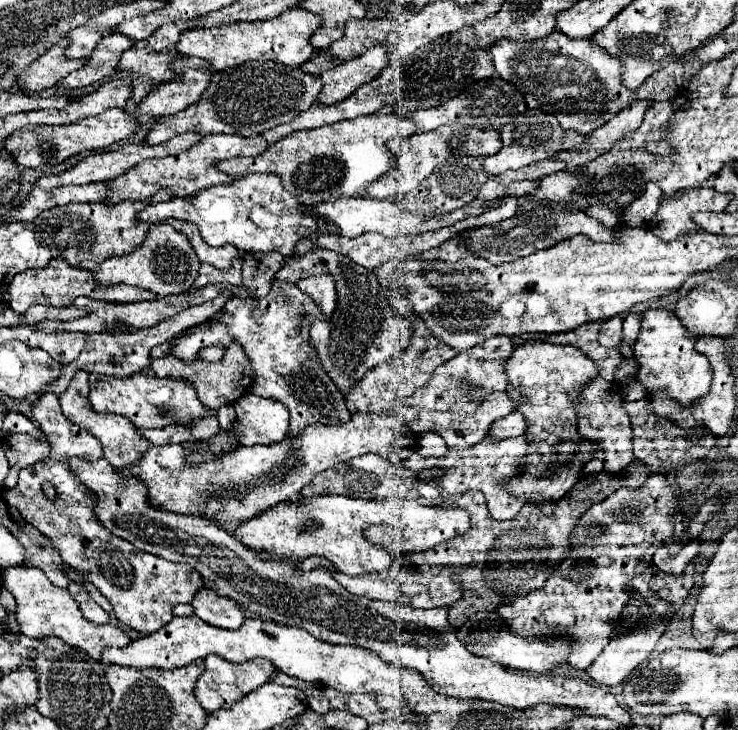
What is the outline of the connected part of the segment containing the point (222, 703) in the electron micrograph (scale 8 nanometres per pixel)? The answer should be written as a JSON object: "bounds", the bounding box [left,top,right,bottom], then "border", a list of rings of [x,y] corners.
{"bounds":[196,655,274,713],"border":[[[208,655],[204,659],[206,669],[200,675],[198,683],[196,683],[196,699],[200,701],[200,705],[210,713],[216,711],[220,707],[230,707],[236,701],[240,701],[244,695],[248,695],[250,691],[258,689],[260,685],[264,685],[270,679],[270,673],[274,671],[274,665],[270,665],[270,661],[266,659],[252,659],[248,663],[228,663],[218,655]]]}

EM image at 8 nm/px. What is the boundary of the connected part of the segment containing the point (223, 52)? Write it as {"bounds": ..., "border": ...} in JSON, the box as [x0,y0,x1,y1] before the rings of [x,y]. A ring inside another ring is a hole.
{"bounds":[176,7,322,71],"border":[[[294,7],[274,19],[236,21],[232,25],[222,25],[222,27],[188,29],[182,33],[176,49],[184,57],[206,59],[214,71],[236,67],[250,59],[278,61],[278,63],[284,63],[290,67],[300,67],[314,53],[314,47],[310,45],[310,37],[318,27],[322,27],[320,17],[316,17],[314,13],[310,13],[302,7]]]}

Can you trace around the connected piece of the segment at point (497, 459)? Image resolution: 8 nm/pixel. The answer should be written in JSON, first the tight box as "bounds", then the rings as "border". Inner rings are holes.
{"bounds":[404,437,528,519],"border":[[[486,437],[484,441],[480,441],[468,449],[450,449],[448,455],[444,455],[444,457],[420,457],[418,453],[414,453],[410,459],[404,461],[404,467],[408,467],[414,473],[422,473],[426,469],[442,469],[444,473],[434,479],[446,493],[462,495],[466,491],[478,489],[484,493],[490,515],[494,519],[510,519],[522,509],[524,501],[510,497],[510,493],[506,493],[504,485],[508,479],[512,479],[520,471],[520,467],[516,463],[520,461],[520,457],[526,455],[526,449],[528,449],[528,443],[524,437],[506,439],[506,441],[498,441],[498,443]]]}

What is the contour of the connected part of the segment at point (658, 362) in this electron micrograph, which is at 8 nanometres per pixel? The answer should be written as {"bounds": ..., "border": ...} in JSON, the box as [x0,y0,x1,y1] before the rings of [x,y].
{"bounds":[634,309,712,407],"border":[[[646,309],[640,317],[642,327],[634,345],[634,359],[640,365],[636,379],[648,391],[656,389],[668,391],[670,397],[682,407],[692,405],[696,399],[708,393],[712,381],[712,367],[708,359],[696,353],[694,349],[696,337],[692,337],[686,331],[686,327],[678,321],[678,317],[668,309]]]}

